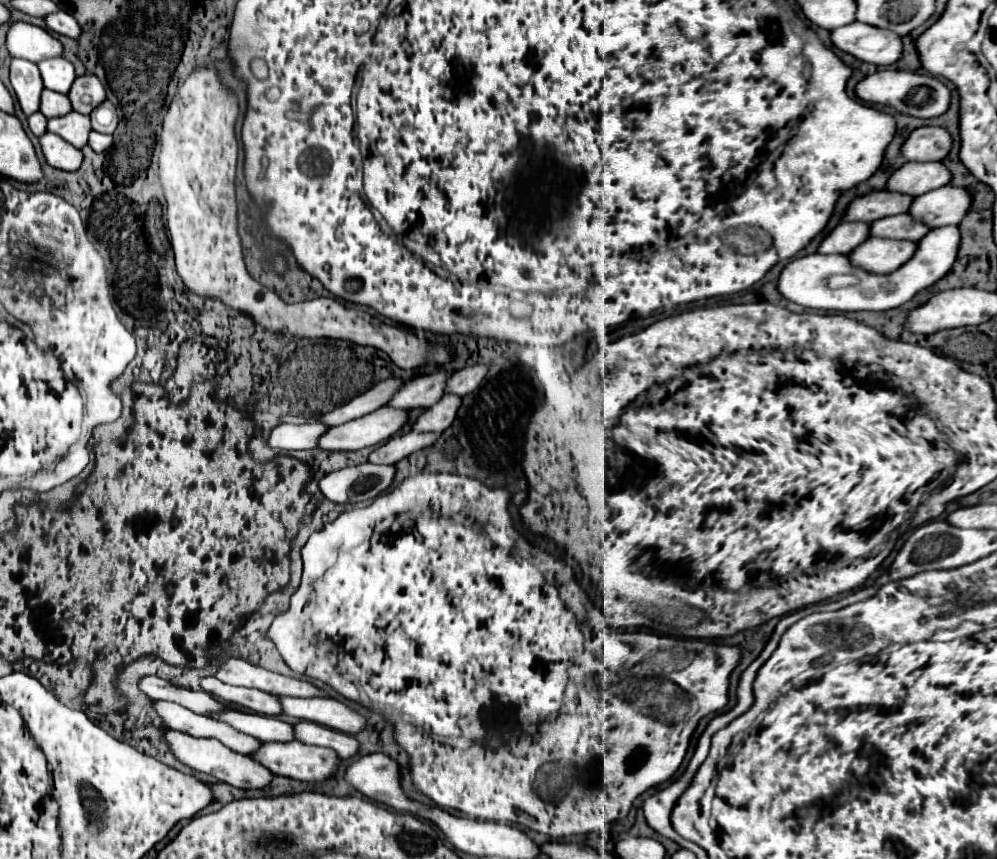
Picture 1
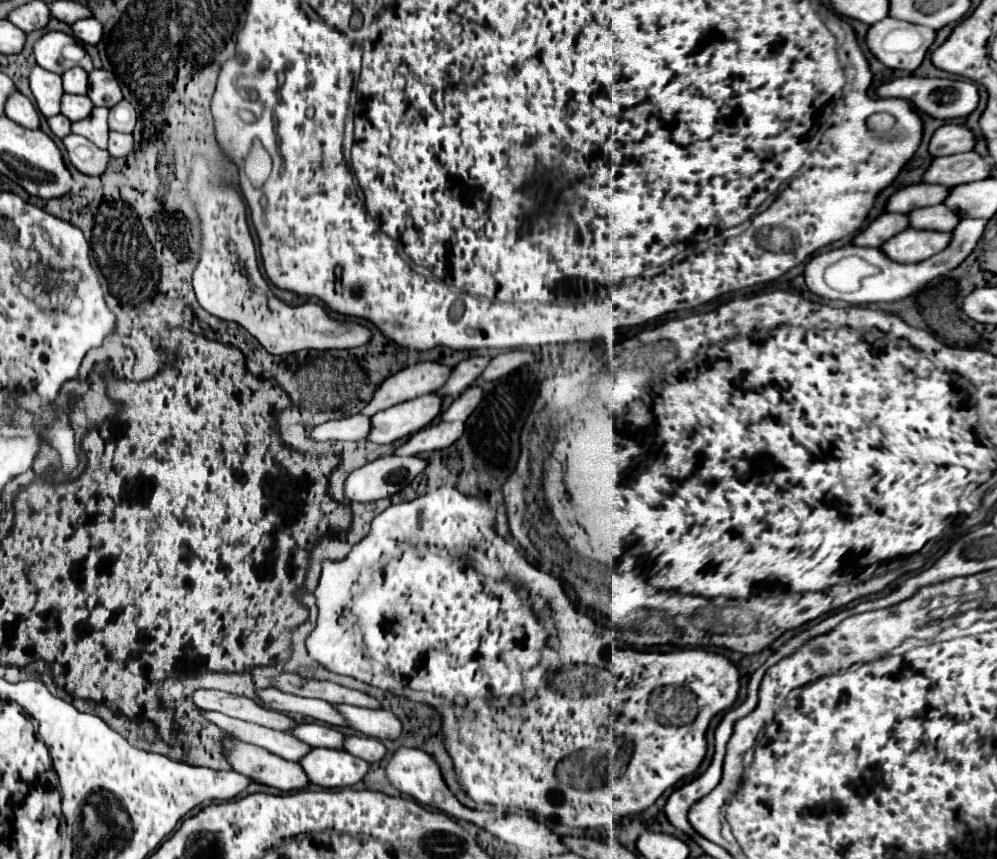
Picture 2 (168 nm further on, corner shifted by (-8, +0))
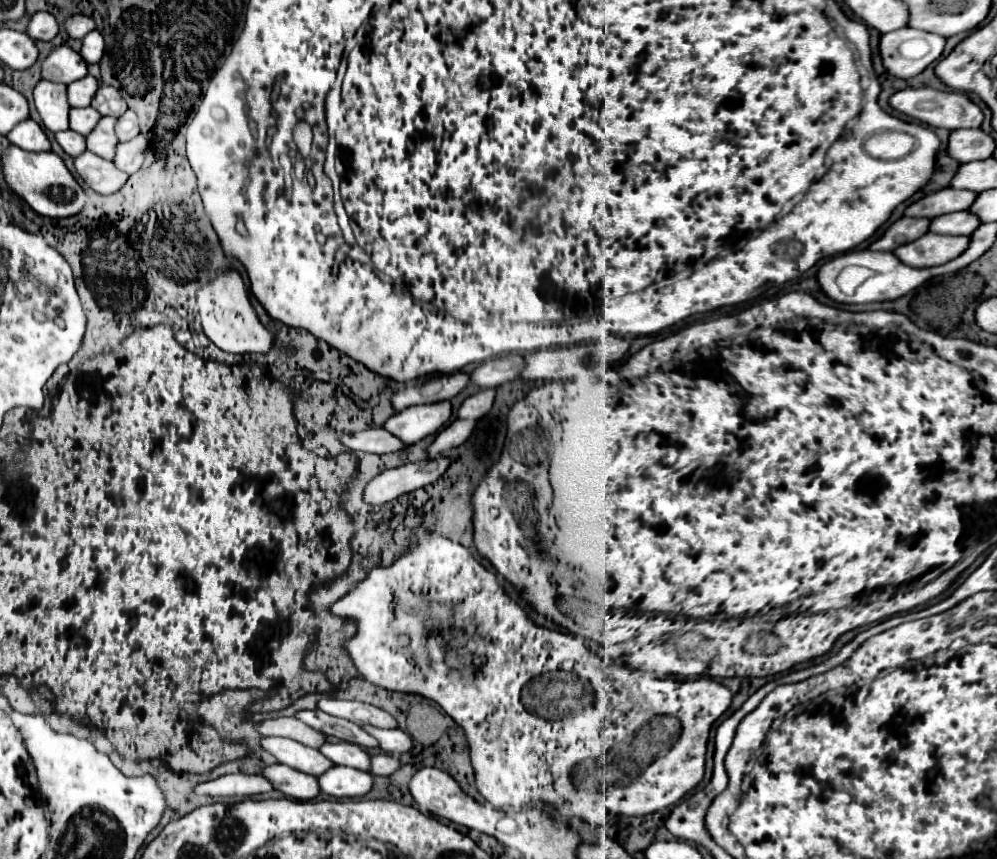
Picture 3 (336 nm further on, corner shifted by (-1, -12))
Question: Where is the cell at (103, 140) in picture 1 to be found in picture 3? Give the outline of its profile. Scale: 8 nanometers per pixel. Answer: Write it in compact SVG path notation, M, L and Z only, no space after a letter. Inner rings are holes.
M137 135L135 139L131 139L127 143L119 143L117 151L115 151L115 157L113 157L115 167L123 169L129 175L135 173L141 167L141 163L143 163L145 147L147 147L145 135Z

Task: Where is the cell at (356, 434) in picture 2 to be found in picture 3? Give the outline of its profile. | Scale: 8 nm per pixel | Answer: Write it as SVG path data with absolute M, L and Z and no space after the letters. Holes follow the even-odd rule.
M365 429L351 435L343 435L341 445L345 445L349 451L365 453L393 453L405 447L397 437L393 437L385 429Z

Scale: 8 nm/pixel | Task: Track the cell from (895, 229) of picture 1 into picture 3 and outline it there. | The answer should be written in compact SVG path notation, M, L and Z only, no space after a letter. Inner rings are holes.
M967 211L947 213L931 219L929 231L943 235L971 235L979 227L979 219Z

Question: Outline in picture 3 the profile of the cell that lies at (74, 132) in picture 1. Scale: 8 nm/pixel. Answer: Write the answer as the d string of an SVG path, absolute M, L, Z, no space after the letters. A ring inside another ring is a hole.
M101 117L99 125L85 137L87 141L87 149L103 159L113 159L115 155L115 145L117 145L117 137L115 137L115 117Z

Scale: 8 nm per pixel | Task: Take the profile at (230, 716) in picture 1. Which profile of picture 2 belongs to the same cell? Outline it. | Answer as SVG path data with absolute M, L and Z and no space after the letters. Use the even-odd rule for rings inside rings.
M308 723L308 725L298 725L294 731L290 731L294 737L306 741L312 747L326 747L326 749L344 749L344 735L328 725L318 725L318 723Z

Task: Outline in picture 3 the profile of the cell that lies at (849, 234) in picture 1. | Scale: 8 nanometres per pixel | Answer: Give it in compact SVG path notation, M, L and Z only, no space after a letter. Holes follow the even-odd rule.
M901 217L891 227L887 227L883 237L879 237L875 243L871 243L869 249L871 251L893 251L899 245L915 241L921 235L925 235L927 233L927 225L929 225L929 219Z

